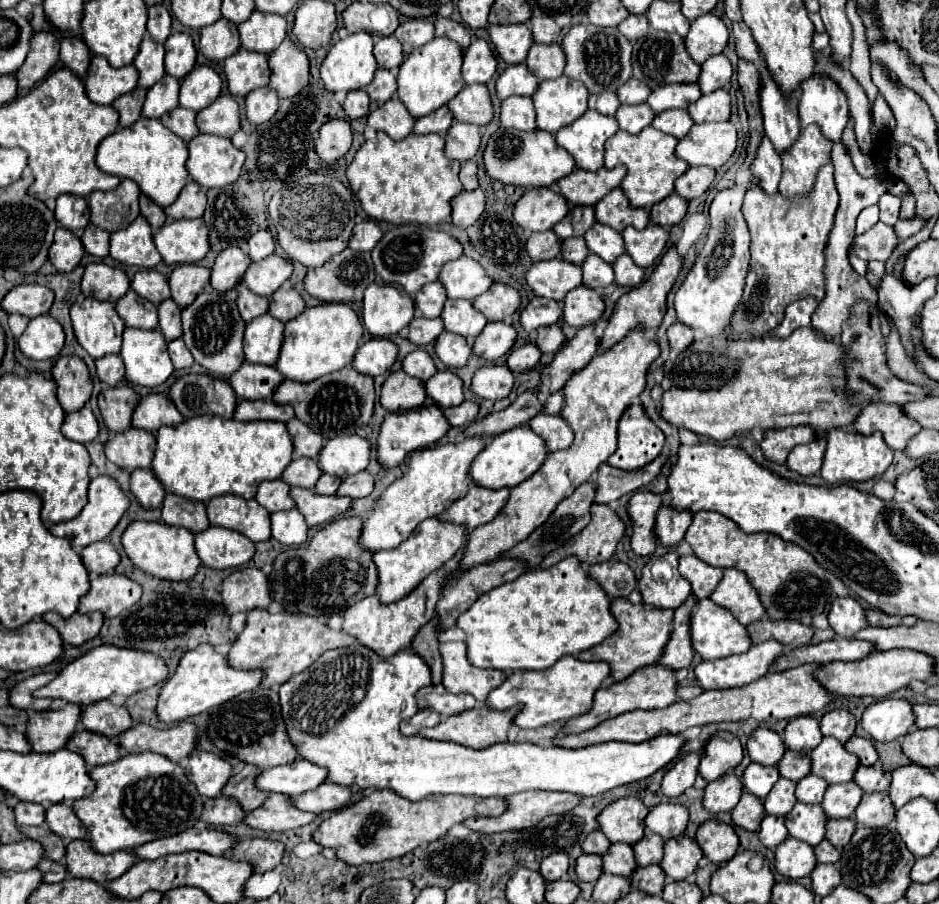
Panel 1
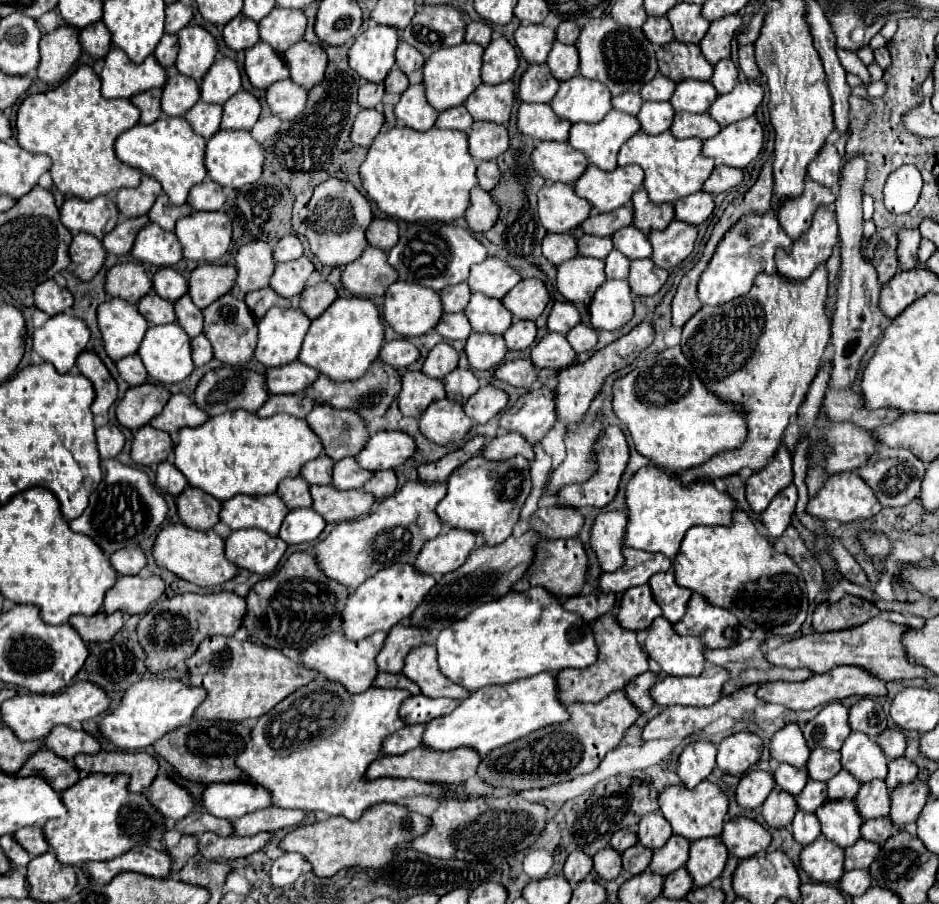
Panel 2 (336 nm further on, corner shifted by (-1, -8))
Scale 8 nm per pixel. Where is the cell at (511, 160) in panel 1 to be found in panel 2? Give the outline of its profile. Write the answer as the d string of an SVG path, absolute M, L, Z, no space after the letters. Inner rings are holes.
M539 142L531 152L531 160L543 180L563 184L573 184L589 164L585 154L571 148L567 142Z

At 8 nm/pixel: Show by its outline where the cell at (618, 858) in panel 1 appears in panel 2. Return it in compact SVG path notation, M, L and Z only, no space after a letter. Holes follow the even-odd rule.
M639 842L635 846L631 846L631 848L627 848L621 856L623 856L623 870L627 870L633 876L645 872L649 862L651 862L651 850L645 848Z

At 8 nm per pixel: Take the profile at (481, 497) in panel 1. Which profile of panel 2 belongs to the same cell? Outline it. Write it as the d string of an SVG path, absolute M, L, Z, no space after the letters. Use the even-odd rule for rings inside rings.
M449 528L421 548L415 568L433 576L453 572L467 560L475 542L475 532L459 532L459 528Z

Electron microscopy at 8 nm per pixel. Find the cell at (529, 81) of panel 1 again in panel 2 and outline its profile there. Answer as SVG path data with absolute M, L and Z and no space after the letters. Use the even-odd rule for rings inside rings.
M547 64L529 66L519 80L519 100L521 102L549 102L559 88L559 80L555 80L547 68Z

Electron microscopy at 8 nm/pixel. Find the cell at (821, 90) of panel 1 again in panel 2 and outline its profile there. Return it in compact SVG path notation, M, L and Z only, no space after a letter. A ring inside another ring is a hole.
M823 144L823 152L809 164L809 178L823 184L823 186L837 186L839 180L839 166L841 166L841 156L835 150L833 144Z

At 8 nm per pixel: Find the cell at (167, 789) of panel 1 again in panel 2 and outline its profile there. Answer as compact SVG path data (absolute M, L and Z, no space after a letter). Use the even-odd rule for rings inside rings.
M87 774L83 776L77 784L73 784L71 788L63 790L63 802L67 806L67 816L65 818L57 818L57 820L49 820L43 830L45 830L45 838L49 842L49 846L53 848L53 852L57 854L57 860L63 864L85 864L91 860L113 860L125 852L129 852L135 846L153 846L153 848L161 848L161 840L163 834L169 828L169 822L165 816L159 816L159 812L155 812L155 808L151 808L151 802L147 800L145 792L131 792L127 788L129 784L129 776L127 774Z

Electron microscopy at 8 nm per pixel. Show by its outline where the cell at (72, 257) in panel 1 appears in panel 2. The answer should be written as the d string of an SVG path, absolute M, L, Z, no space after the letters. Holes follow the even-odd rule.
M79 232L77 236L73 236L69 256L71 262L75 264L73 274L79 280L91 280L105 262L105 250L101 242L87 232Z

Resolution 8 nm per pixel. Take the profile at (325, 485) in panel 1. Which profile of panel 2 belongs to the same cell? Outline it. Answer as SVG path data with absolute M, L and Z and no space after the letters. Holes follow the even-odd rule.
M343 458L333 466L333 486L339 490L355 490L363 488L363 484L371 478L371 472L357 466L353 458Z

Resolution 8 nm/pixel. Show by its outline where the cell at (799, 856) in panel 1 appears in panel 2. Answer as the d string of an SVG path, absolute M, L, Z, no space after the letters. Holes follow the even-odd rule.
M819 836L803 848L801 870L815 882L835 884L843 876L843 848Z

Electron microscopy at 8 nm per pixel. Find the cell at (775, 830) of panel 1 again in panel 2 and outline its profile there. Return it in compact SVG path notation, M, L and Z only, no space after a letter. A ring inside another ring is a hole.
M797 810L791 828L793 828L793 838L795 838L799 844L803 844L803 846L805 846L805 844L811 844L811 842L821 834L817 816L815 816L815 814L801 812L801 810Z

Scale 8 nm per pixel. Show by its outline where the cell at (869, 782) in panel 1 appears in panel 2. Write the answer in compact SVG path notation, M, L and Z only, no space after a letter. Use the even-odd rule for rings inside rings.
M895 758L895 760L889 760L887 764L889 772L887 772L887 778L885 778L885 784L889 788L889 792L897 786L903 786L903 784L911 784L915 778L917 778L917 766L907 760L907 758Z

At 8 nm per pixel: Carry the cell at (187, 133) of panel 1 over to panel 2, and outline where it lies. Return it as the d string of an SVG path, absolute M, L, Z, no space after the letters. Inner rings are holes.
M197 102L195 108L191 108L185 118L189 120L191 128L195 134L203 136L205 140L209 140L217 130L219 130L219 122L221 122L221 106L219 104L207 104L207 102Z

